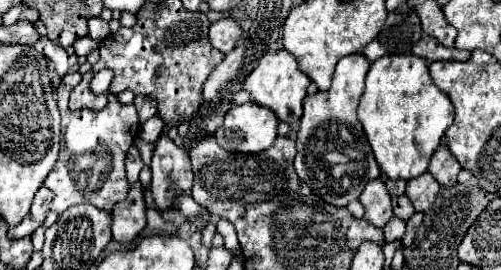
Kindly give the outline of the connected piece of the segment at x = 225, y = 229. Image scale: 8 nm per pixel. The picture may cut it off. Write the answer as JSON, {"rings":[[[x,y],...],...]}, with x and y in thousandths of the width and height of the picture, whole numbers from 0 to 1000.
{"rings":[[[441,807],[441,815],[433,822],[433,859],[445,874],[449,904],[457,904],[457,919],[461,919],[461,926],[477,911],[477,896],[473,896],[473,889],[465,889],[465,881],[473,881],[473,859],[469,859],[469,837],[465,837],[457,815]]]}

